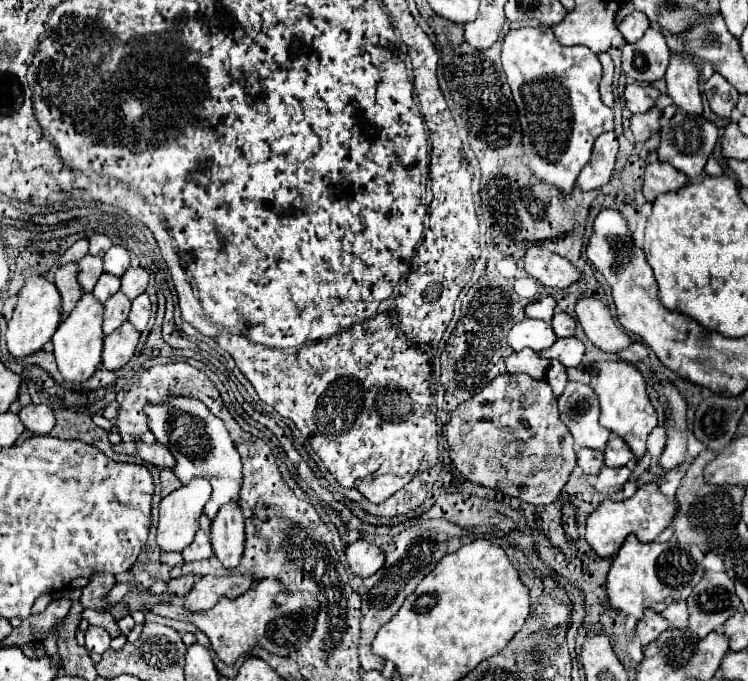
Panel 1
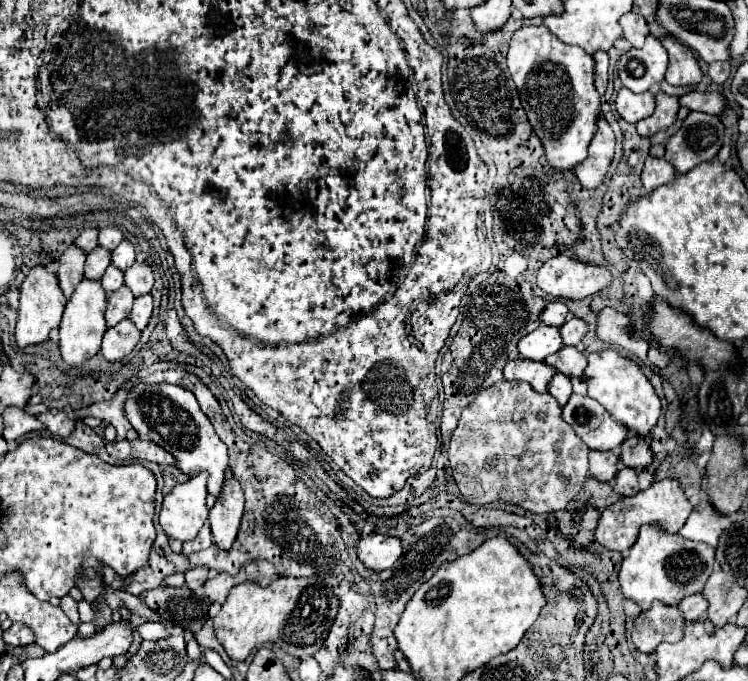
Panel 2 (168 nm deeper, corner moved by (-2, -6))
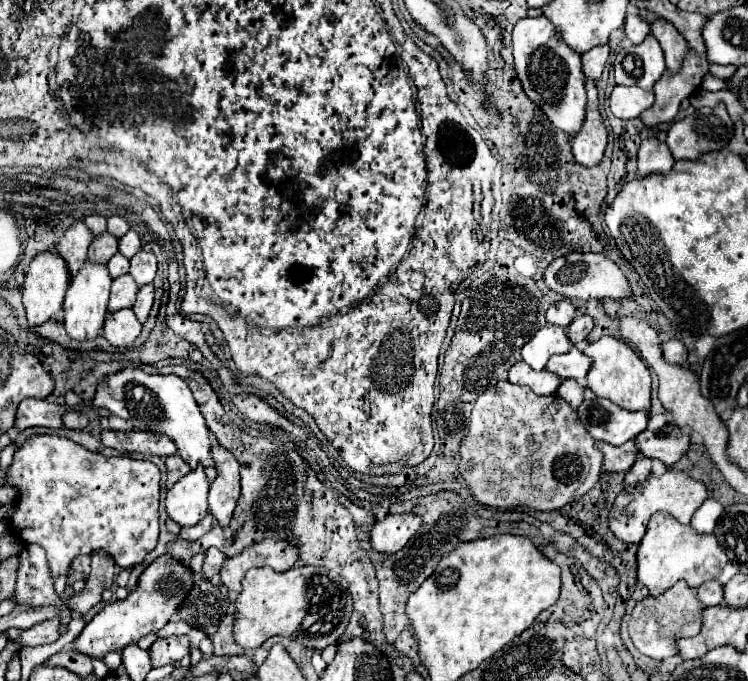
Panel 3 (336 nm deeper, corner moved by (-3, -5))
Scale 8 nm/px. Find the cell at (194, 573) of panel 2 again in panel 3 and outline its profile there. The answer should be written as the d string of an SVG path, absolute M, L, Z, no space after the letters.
M208 549L208 551L206 551L204 565L202 565L202 577L204 577L204 579L212 579L212 577L220 571L224 559L226 559L224 553L220 553L218 549Z

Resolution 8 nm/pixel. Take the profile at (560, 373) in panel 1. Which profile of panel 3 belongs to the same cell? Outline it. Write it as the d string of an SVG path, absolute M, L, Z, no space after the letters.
M564 379L562 383L560 383L560 387L558 387L558 395L568 403L568 405L572 405L574 409L580 405L580 401L584 399L582 397L582 391L584 391L584 387L578 383L578 381L572 381L572 379Z

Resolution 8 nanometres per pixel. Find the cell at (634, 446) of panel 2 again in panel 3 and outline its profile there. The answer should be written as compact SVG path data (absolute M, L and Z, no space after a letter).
M664 425L660 431L642 431L636 437L636 445L640 455L660 459L664 465L672 467L690 447L690 435L676 425Z

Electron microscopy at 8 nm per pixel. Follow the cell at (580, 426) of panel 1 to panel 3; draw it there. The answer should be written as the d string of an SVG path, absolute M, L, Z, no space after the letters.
M584 399L576 413L596 441L606 441L610 445L622 445L628 439L634 439L648 423L646 411L628 413L626 409L612 405L608 399Z

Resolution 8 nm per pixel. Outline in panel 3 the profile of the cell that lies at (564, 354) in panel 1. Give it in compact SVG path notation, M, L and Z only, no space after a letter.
M574 347L564 355L550 357L546 369L556 373L560 379L584 379L590 369L590 359L580 349Z

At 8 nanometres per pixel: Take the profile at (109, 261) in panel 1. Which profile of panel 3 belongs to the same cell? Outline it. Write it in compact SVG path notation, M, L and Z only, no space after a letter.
M128 231L122 239L120 239L120 253L130 259L140 251L140 237L134 231Z

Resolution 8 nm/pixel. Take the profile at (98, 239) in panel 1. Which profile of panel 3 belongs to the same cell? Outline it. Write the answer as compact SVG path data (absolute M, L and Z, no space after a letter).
M112 215L110 219L108 219L108 233L110 235L114 235L114 237L124 237L126 233L128 233L128 229L130 229L130 225L126 223L126 219L122 219L122 217L118 217L118 215Z

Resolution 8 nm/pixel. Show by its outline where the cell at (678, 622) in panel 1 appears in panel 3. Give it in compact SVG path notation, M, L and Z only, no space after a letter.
M706 581L704 585L700 585L696 595L698 595L698 601L702 603L702 607L718 605L722 601L722 583L720 581Z

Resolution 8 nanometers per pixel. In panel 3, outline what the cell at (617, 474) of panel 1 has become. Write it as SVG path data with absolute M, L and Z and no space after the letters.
M638 457L636 463L630 467L630 471L624 477L624 485L636 485L636 483L644 483L646 477L650 475L650 467L652 467L652 459L646 457Z

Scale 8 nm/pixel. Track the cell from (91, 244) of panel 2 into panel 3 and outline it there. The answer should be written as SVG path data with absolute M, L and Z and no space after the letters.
M90 215L84 219L84 223L92 235L100 235L106 231L106 217L102 217L102 215Z

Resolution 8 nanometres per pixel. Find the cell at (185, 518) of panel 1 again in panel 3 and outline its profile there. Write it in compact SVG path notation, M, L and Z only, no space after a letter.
M194 469L166 493L166 513L180 527L194 527L208 513L208 479L204 469Z

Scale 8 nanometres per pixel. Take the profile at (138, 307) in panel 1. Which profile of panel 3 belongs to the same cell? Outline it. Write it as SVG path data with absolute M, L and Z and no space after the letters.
M144 285L144 287L140 287L138 299L136 299L134 307L132 307L140 323L146 323L146 319L148 319L148 315L150 315L150 309L152 309L152 301L154 301L154 285Z

